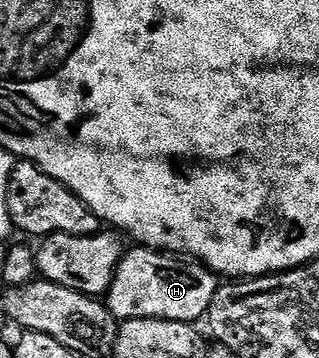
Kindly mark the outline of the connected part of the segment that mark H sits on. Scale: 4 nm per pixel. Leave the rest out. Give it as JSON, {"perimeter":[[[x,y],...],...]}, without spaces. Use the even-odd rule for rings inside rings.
{"perimeter":[[[136,245],[125,250],[120,259],[118,269],[114,273],[114,281],[106,296],[108,311],[118,321],[125,319],[165,319],[179,323],[195,324],[196,319],[203,320],[208,314],[210,301],[214,301],[214,293],[218,286],[218,276],[203,263],[191,258],[181,257],[159,249]]]}

